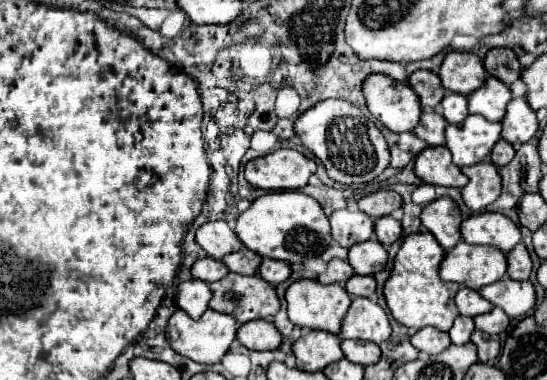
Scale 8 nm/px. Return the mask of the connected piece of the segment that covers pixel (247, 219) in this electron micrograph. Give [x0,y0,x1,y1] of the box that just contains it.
[236,191,332,263]

